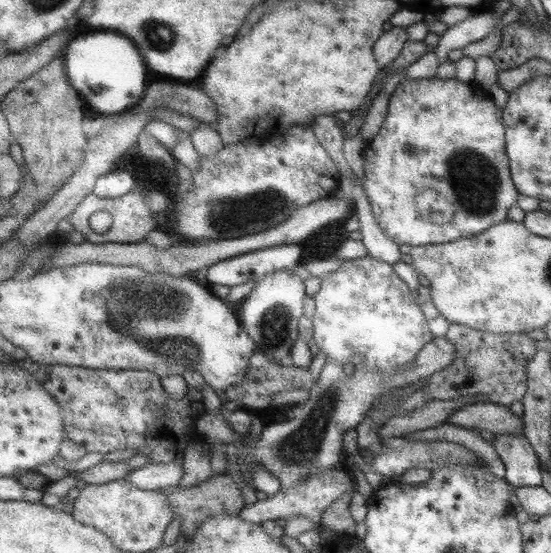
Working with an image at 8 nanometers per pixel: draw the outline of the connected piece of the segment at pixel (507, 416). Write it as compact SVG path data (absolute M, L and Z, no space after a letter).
M487 401L460 407L452 412L446 422L467 429L487 430L495 436L525 431L523 420L511 412L510 405Z

